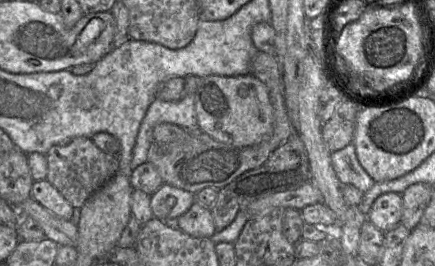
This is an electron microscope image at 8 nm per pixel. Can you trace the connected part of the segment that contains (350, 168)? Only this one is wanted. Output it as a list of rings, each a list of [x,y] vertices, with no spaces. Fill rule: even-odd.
[[[353,143],[332,153],[331,157],[335,173],[342,184],[353,185],[364,193],[374,186],[375,181],[360,164]]]

